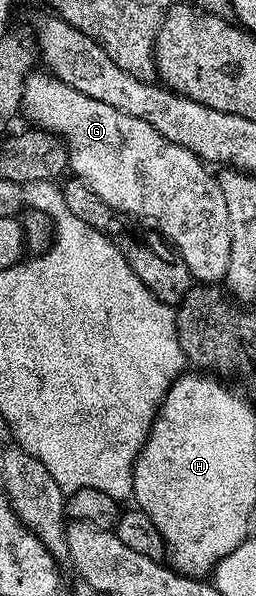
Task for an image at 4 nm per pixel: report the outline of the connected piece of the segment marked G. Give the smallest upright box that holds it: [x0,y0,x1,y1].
[21,72,229,284]

